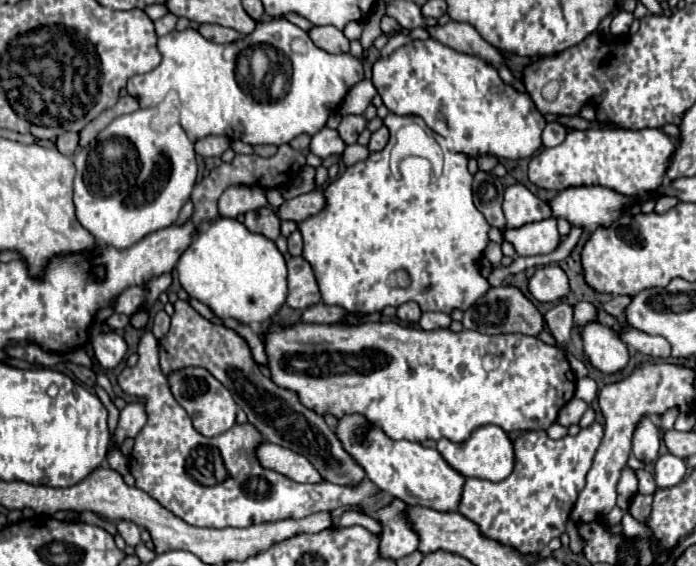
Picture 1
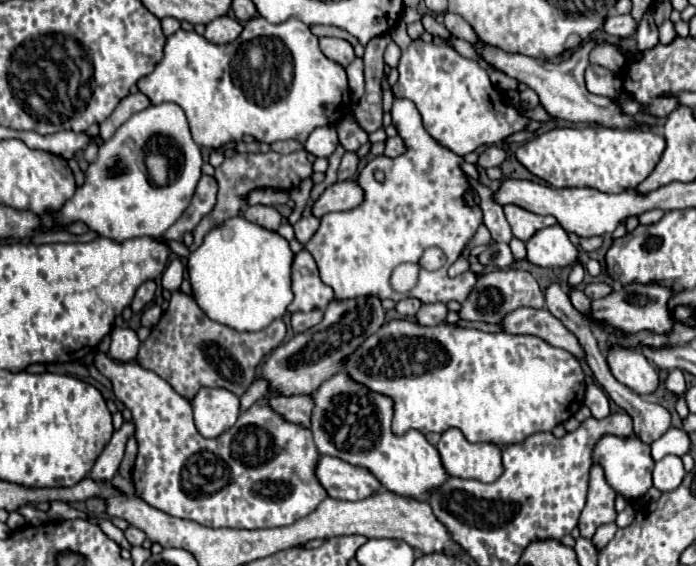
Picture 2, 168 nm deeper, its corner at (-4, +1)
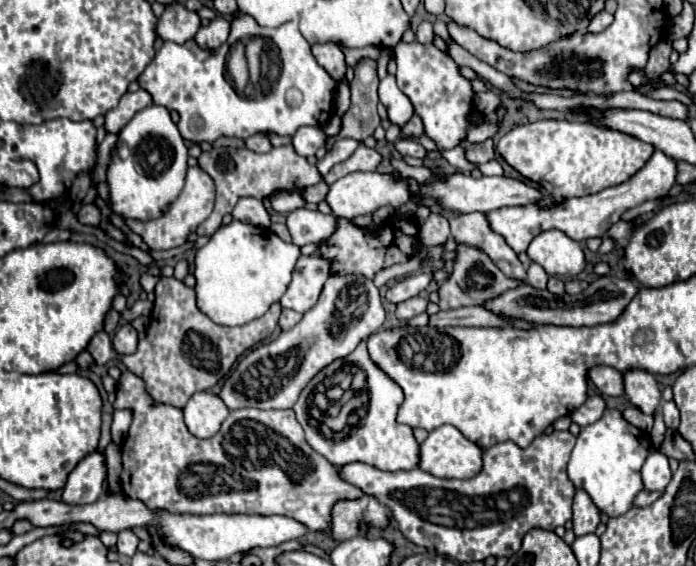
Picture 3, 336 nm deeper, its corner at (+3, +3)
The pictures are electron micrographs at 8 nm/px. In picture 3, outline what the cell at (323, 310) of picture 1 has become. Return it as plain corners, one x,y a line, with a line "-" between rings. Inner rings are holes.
282,309
282,315
280,315
282,331
290,331
296,323
300,323
300,319
302,319
302,313
296,313
292,309

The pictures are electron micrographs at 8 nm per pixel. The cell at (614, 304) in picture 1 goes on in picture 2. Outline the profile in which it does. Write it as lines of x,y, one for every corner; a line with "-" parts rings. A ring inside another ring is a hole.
591,283
591,285
587,285
583,291
585,291
585,295
587,295
589,299
595,299
595,297
605,297
607,293
611,293
611,287
605,285
605,283

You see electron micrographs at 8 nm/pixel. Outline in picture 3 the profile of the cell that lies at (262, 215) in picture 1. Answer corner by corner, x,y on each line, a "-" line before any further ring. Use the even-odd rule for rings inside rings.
254,197
240,199
232,211
232,217
238,221
244,221
244,223
252,223
252,225
262,227
262,229
270,227
270,215
268,215
264,203
260,199
254,199

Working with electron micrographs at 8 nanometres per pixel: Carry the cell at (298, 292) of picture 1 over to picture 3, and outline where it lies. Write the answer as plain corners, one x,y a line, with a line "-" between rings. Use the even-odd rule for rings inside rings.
302,255
294,267
288,291
280,299
280,305
306,313
320,297
320,291
328,279
328,263
318,255

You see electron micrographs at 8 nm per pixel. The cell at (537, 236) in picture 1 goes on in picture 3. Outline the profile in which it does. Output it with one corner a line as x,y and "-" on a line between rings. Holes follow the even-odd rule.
542,231
530,243
526,253
528,253
530,261
542,265
548,275
578,275
586,265
582,245
578,241
574,241
574,239
568,239
568,235
564,235
562,231

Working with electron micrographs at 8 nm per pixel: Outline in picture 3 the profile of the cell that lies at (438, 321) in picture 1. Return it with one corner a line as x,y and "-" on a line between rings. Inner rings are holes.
412,297
412,299
396,305
396,317
400,321
408,321
408,319
424,313
426,307
428,307
428,299
424,299
424,297

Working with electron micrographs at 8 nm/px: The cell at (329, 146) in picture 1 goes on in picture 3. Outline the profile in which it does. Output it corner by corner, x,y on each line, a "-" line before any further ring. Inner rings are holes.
300,127
292,137
292,145
298,155
310,157
326,143
326,133
322,127

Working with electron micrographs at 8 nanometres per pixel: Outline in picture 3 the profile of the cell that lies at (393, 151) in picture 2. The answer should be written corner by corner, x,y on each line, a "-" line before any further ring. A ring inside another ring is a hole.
398,139
394,143
394,149
400,153
400,155
410,155
410,157
426,157
426,149
418,143
414,143
412,139

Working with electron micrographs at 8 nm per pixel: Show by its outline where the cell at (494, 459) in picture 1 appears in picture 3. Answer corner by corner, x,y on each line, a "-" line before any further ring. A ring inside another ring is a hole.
442,425
420,443
420,469
434,477
470,479
482,467
482,449
456,427

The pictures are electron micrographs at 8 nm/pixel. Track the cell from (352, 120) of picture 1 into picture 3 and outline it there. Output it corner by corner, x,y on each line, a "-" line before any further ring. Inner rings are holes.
340,139
340,141
336,141
334,147
326,153
326,157
316,163
320,175
324,177
324,175
332,169
332,165
336,165
336,163
340,163
340,161
346,161
346,159
356,151
358,145
360,145
360,143
358,143
356,139

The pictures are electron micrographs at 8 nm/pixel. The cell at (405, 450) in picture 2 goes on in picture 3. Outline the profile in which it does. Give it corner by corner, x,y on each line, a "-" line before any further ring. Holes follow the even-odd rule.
362,341
346,359
340,359
340,361
334,361
328,367
325,367
316,377
306,385
306,389
300,393
300,399
296,401
294,405
294,413
296,413
296,419
298,423
302,425
304,433
306,433
306,441
308,445
320,453
324,459
328,459
332,465
344,465
344,463
352,463
352,461
360,461
360,463
366,463
366,465
372,465
380,471
412,471
420,465
420,443
414,439
414,433
412,433
412,427
408,425
400,425
396,423
396,411
400,407
404,399
404,393
402,389
384,373
380,371
368,357
368,351
366,351
366,343
-
346,365
356,365
358,369
362,369
366,373
366,387
368,387
368,411
366,415
358,421
358,425
352,427
350,435
344,437
344,439
326,439
322,435
322,429
320,429
320,423
316,419
310,417
308,413
308,393
312,393
316,386
321,383
326,377
334,375
337,371
340,371
342,367

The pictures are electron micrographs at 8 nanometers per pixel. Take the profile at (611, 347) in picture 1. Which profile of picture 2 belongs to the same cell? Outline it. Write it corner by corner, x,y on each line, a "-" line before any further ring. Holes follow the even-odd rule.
615,349
615,353
607,353
607,363
615,379
637,395
651,395
659,387
659,373
643,353

